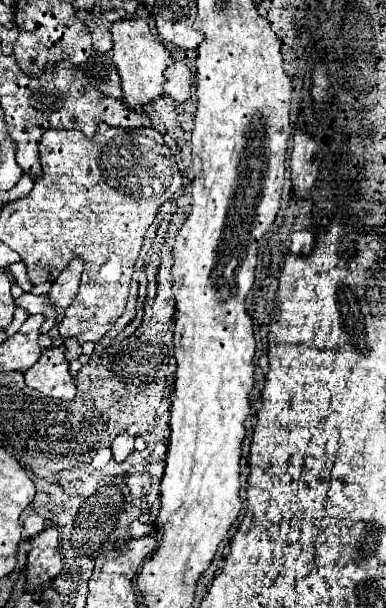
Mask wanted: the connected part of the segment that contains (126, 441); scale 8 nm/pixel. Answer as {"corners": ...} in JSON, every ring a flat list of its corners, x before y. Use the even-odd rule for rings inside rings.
{"corners":[[132,426,132,428,128,430,128,434,124,432,124,434,118,434,118,436,114,438,114,442,112,442,110,448,112,448,112,454,114,454,114,460,116,460,116,462,124,462,124,460,132,454,136,432,138,432,138,428],[130,434,134,434,134,436,130,436]]}

